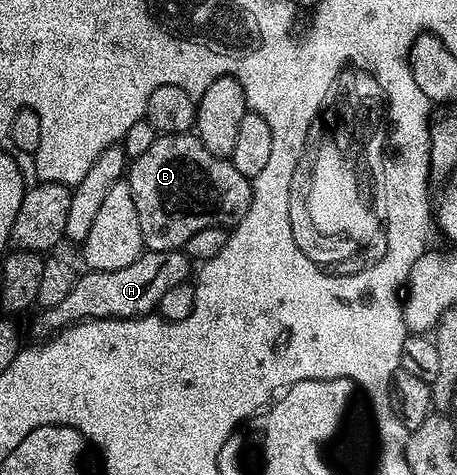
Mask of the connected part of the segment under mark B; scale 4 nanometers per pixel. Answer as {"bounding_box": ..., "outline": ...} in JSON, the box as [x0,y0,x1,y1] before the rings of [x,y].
{"bounding_box":[126,133,252,253],"outline":[[[161,133],[157,135],[154,143],[150,143],[148,150],[143,155],[138,155],[129,164],[126,170],[126,180],[130,187],[130,195],[134,195],[134,207],[138,207],[138,223],[142,223],[145,250],[153,253],[171,253],[179,250],[188,242],[190,235],[195,235],[197,231],[202,231],[204,227],[214,227],[215,225],[221,227],[235,226],[236,222],[241,221],[248,214],[248,208],[252,202],[251,180],[246,175],[242,175],[242,171],[238,171],[238,167],[234,167],[231,160],[218,155],[210,155],[210,151],[206,151],[206,147],[201,143],[199,137],[192,133]]]}

